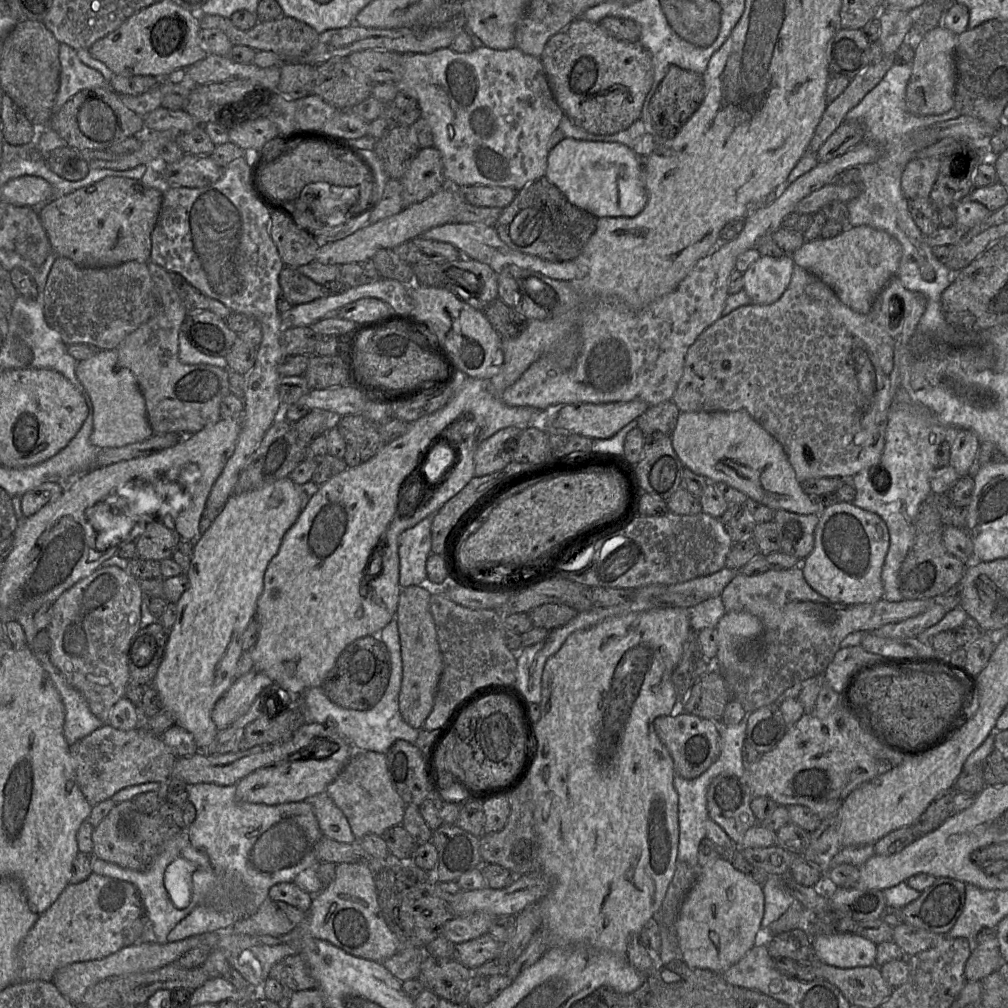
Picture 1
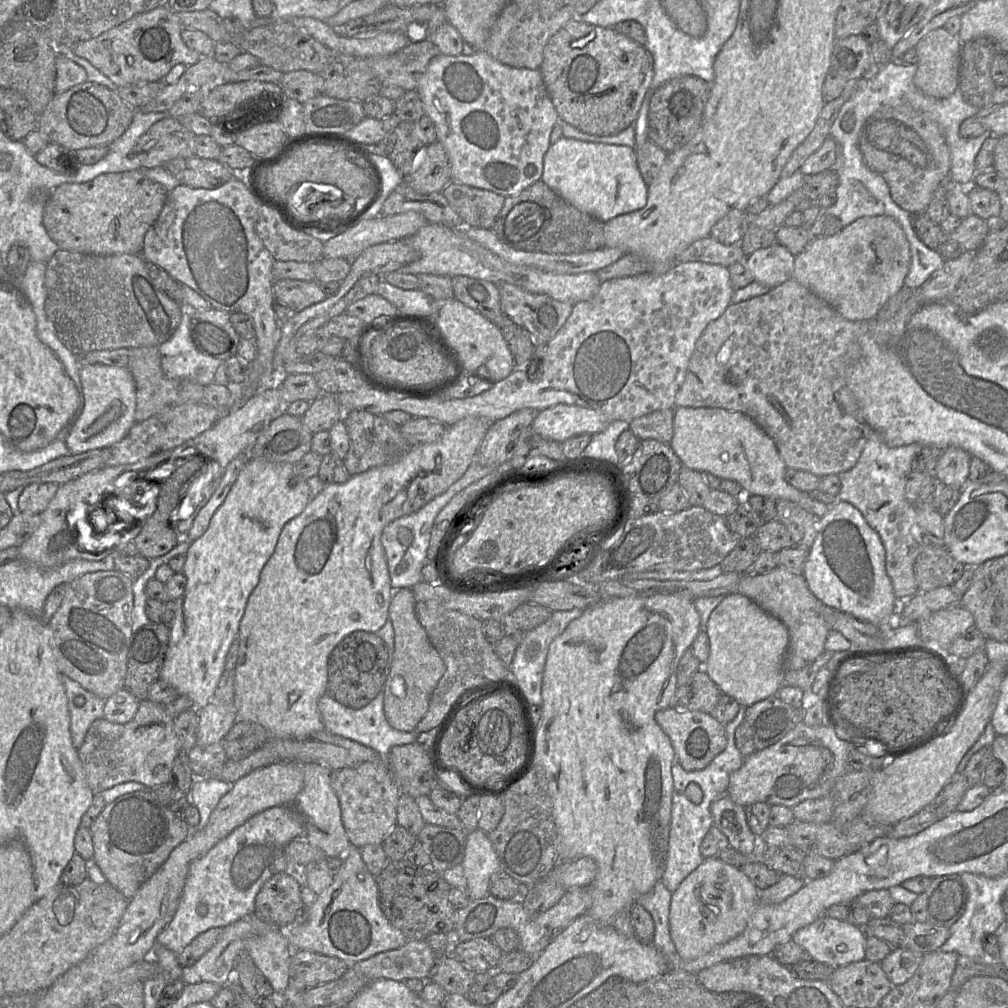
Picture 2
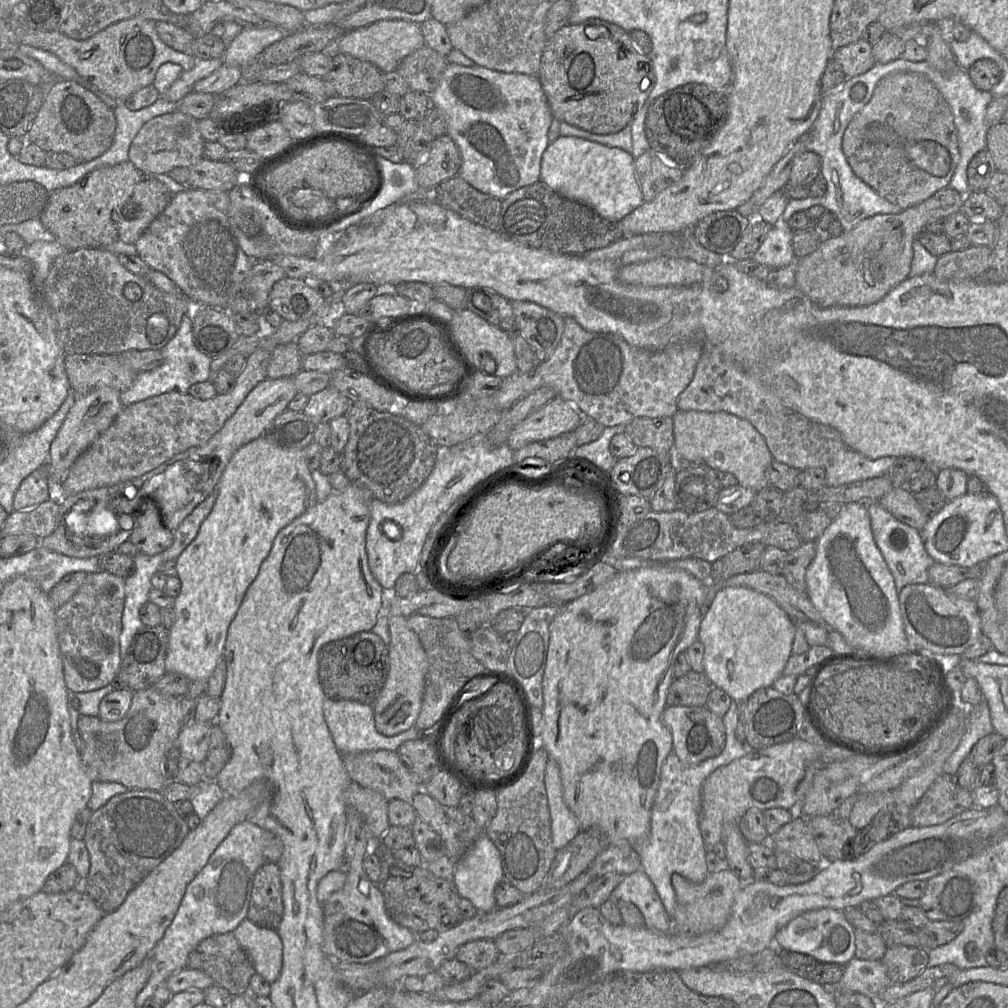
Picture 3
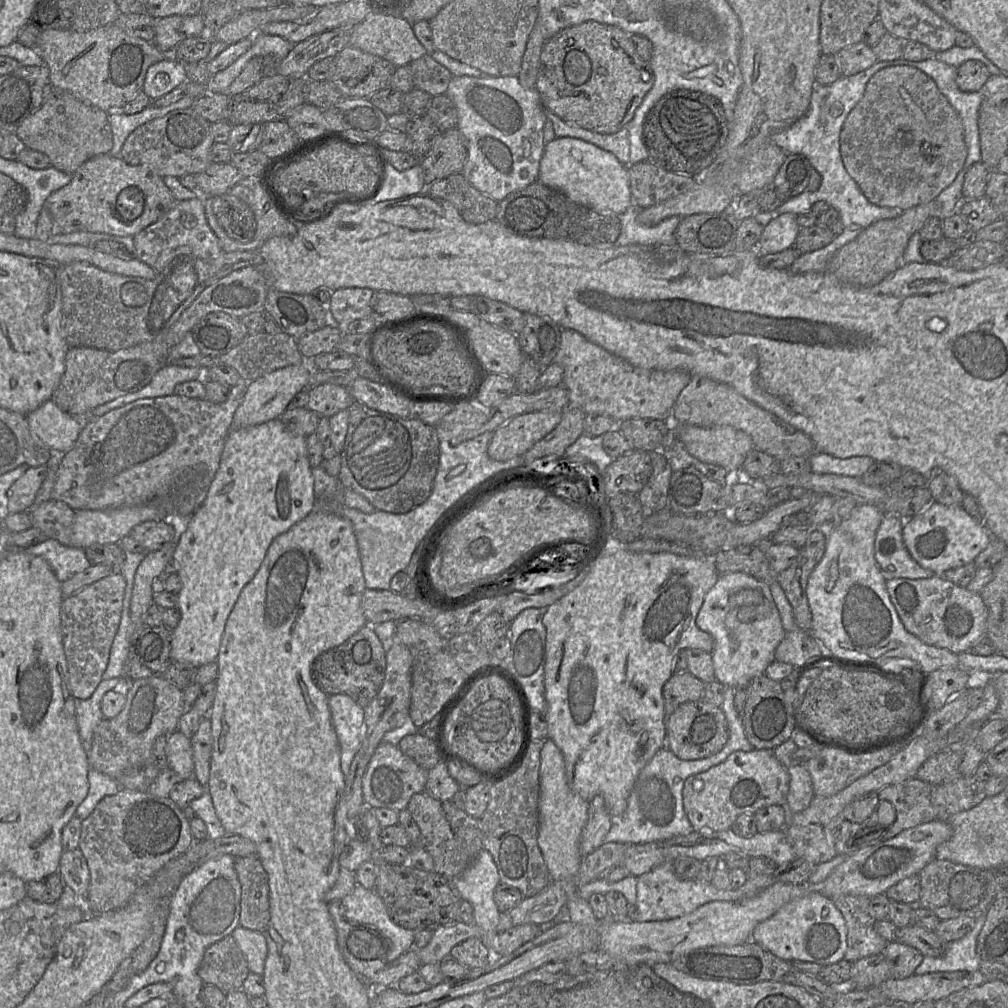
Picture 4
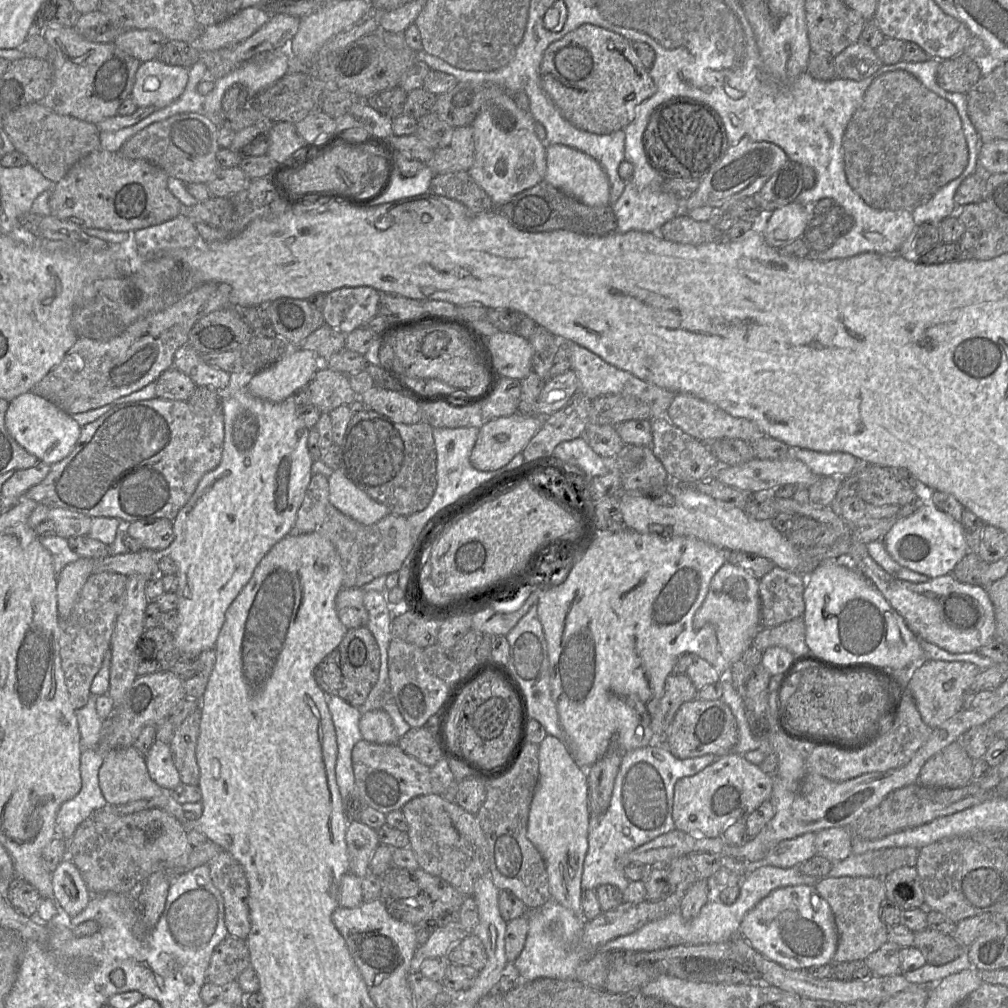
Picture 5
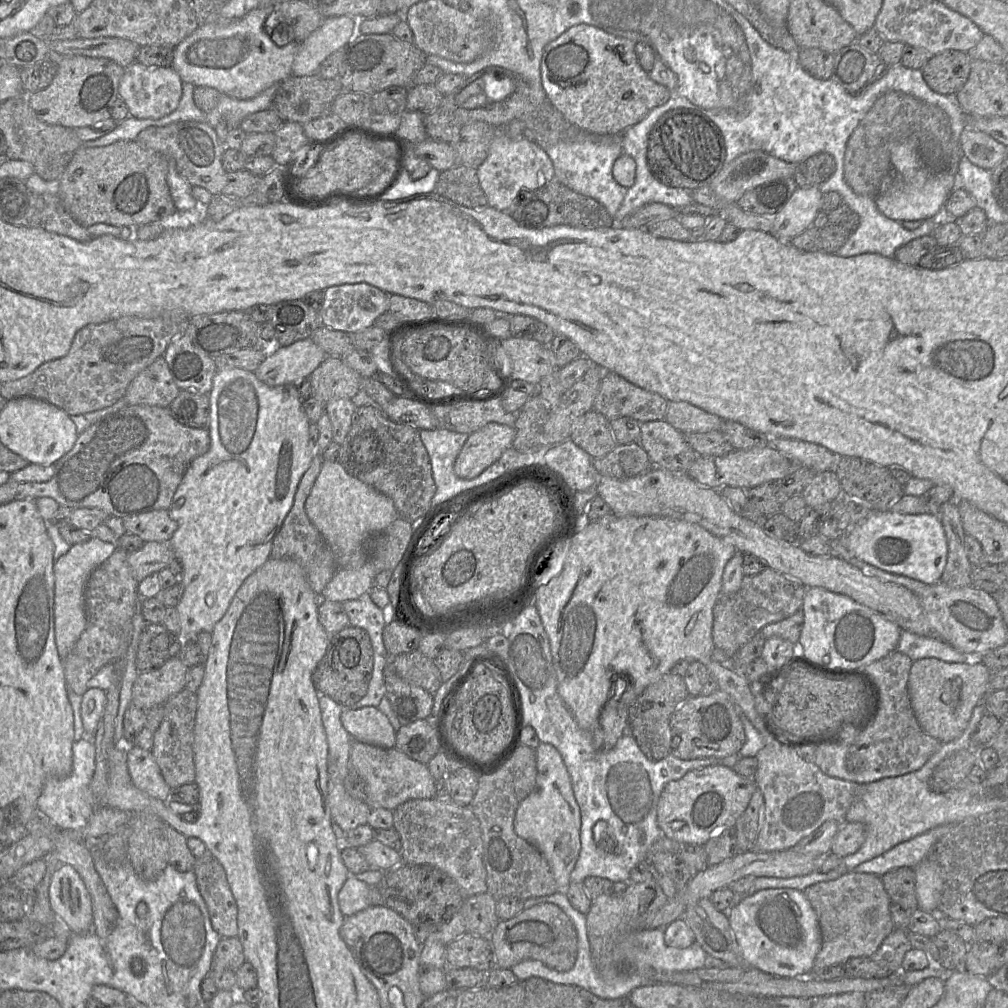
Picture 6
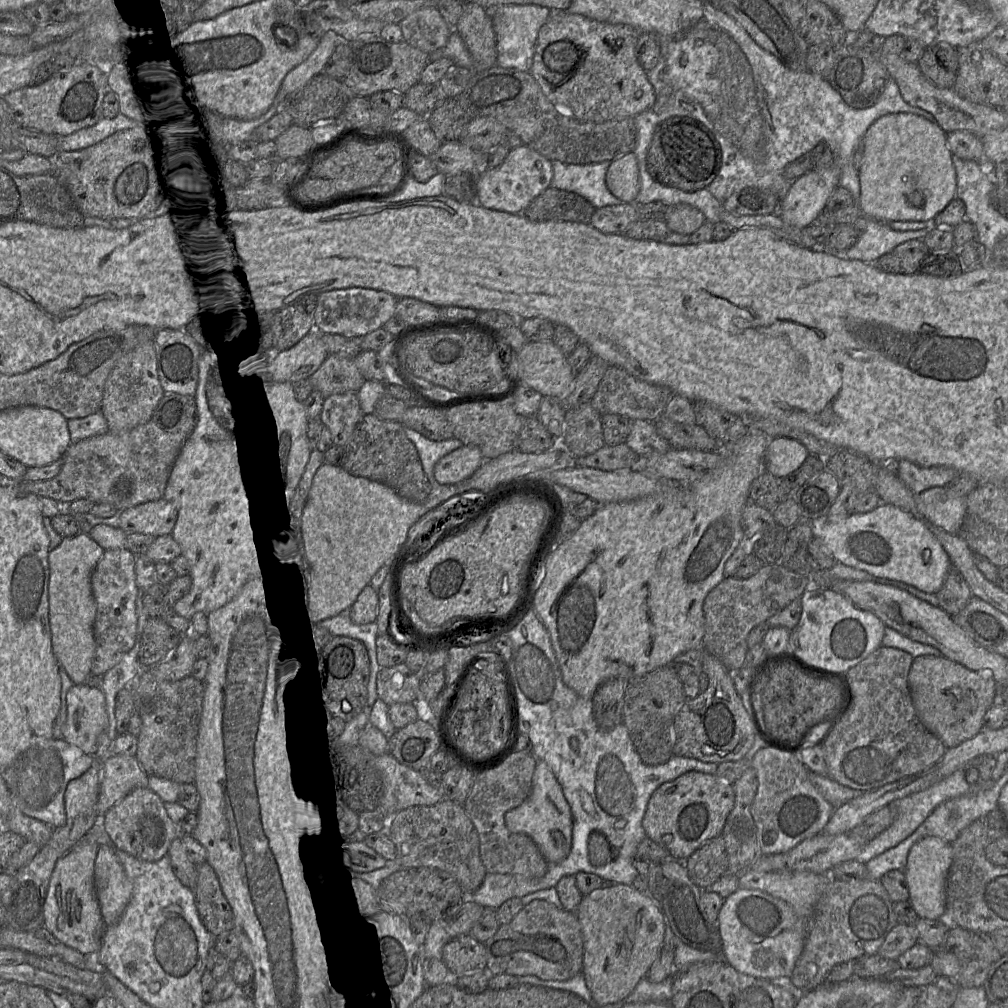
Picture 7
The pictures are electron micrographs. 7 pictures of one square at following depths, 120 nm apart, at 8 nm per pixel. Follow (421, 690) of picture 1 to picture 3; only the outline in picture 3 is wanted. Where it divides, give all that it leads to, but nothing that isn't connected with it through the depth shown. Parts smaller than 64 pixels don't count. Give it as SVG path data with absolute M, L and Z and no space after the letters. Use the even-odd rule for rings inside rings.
M390 616L389 675L374 702L374 719L377 731L387 737L398 735L415 726L419 716L428 672L428 659L418 635L407 625L404 616Z

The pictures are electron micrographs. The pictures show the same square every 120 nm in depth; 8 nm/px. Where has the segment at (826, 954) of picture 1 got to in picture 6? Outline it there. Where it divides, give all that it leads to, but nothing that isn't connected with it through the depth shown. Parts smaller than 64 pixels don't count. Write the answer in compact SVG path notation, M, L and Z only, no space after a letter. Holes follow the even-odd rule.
M768 888L745 895L729 909L728 919L748 967L775 976L810 976L822 938L815 910L803 891Z

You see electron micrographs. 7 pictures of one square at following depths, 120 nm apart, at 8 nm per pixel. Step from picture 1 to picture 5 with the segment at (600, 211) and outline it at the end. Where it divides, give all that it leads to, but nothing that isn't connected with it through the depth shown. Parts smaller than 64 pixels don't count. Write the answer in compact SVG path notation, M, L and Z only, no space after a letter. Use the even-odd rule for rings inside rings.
M551 144L546 147L546 174L544 180L562 192L589 206L607 206L610 200L610 183L599 162L577 149Z

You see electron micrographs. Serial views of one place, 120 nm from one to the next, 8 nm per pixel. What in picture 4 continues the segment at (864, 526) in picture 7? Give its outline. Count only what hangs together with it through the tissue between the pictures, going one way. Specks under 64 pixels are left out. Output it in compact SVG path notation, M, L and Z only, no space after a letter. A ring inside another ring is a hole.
M934 502L923 512L904 521L902 537L908 552L919 565L935 574L974 562L992 539L987 527L970 516L962 505L946 506Z

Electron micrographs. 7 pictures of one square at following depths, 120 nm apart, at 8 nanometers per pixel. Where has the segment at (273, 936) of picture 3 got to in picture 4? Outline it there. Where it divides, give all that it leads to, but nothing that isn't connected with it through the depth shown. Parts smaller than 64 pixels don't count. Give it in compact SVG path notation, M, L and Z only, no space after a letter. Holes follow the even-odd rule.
M238 925L232 932L232 936L243 952L250 972L262 975L268 952L264 933Z

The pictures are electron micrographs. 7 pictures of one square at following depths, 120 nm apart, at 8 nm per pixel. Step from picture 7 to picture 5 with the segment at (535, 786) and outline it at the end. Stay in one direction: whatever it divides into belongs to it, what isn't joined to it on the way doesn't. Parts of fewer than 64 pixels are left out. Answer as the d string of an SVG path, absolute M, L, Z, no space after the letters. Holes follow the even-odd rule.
M546 735L539 744L538 782L530 806L526 834L544 860L550 900L579 916L582 916L581 879L588 851L589 819L587 770L578 766L565 742Z

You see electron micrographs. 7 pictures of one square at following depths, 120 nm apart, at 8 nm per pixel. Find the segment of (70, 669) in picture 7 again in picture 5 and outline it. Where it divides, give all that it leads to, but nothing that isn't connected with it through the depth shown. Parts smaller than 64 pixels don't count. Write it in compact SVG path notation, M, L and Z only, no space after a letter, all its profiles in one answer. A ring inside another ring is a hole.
M80 557L57 575L57 610L61 622L70 616L83 585L93 573L94 561Z

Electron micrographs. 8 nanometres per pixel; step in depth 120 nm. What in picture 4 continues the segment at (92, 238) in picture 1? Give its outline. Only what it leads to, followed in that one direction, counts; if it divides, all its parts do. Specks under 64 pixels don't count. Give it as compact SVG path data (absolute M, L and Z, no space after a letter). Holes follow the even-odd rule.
M103 154L84 162L72 180L51 193L43 206L52 216L54 233L86 231L133 237L158 221L176 202L163 178L152 168L129 165L119 156Z

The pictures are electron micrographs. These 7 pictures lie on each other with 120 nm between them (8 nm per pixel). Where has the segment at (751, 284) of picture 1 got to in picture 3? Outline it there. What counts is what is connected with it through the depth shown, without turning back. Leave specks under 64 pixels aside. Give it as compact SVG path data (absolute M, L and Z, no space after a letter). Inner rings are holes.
M786 223L774 225L752 259L774 270L796 260L792 247L793 231Z

